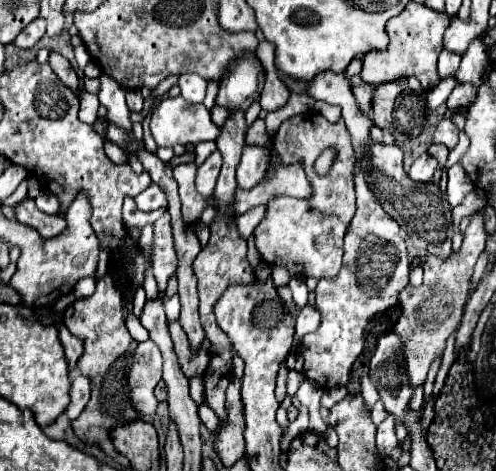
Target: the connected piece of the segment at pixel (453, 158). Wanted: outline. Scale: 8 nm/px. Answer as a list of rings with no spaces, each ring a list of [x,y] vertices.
[[[463,131],[459,132],[459,142],[457,146],[449,153],[447,162],[446,162],[446,169],[449,169],[450,166],[458,163],[460,158],[466,153],[468,150],[470,141],[467,135]]]

